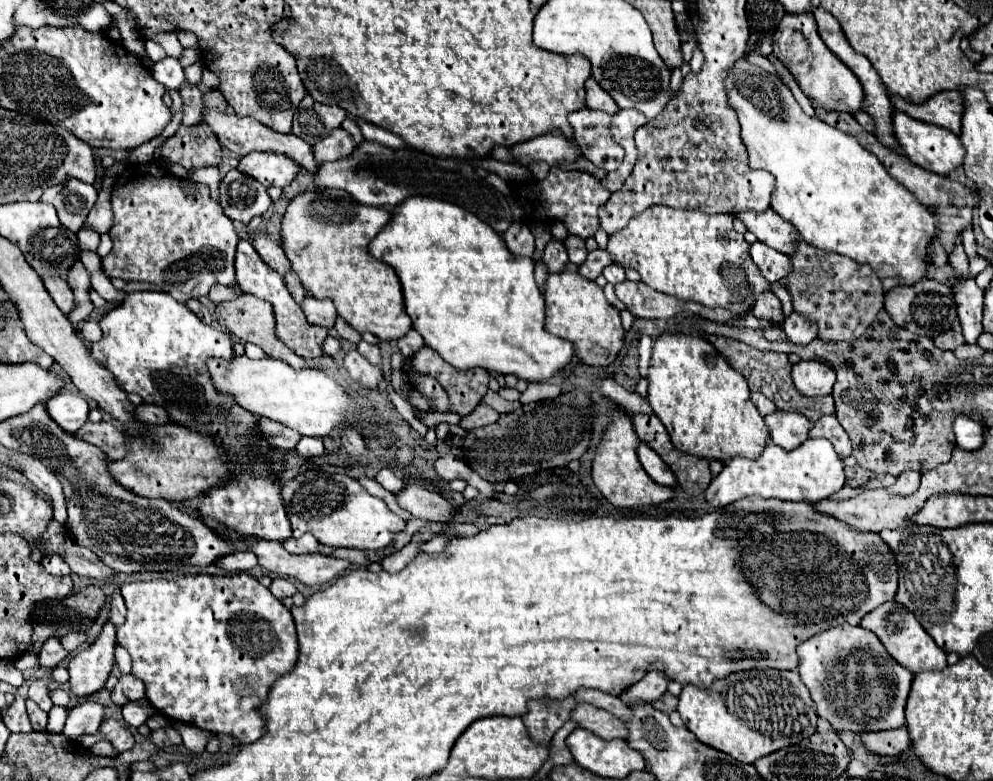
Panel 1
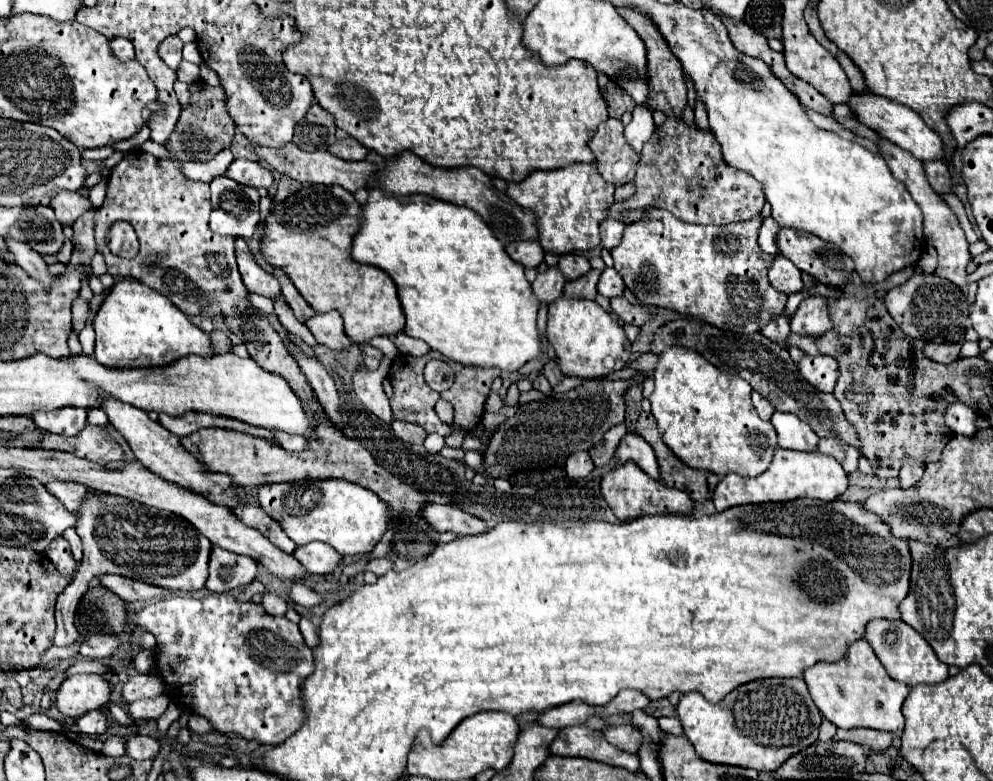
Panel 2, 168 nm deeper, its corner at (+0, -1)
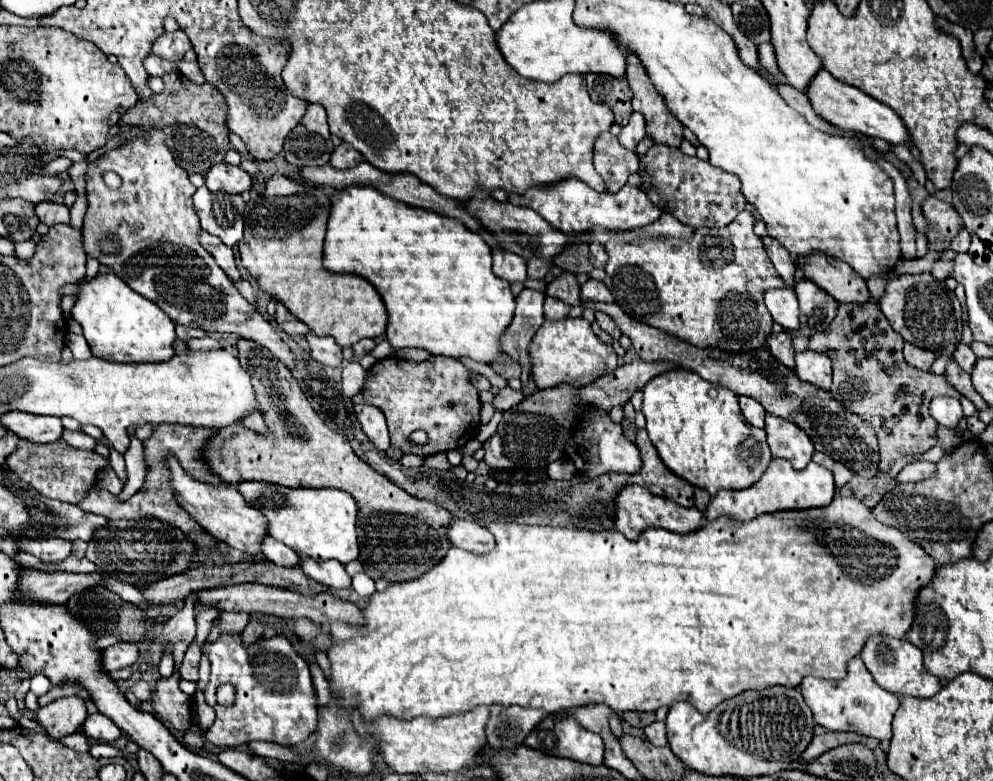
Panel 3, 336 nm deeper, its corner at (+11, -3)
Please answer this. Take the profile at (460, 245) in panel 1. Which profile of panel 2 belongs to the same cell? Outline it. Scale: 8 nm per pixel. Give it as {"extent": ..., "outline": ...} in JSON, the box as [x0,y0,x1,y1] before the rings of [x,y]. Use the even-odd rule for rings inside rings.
{"extent":[353,190,545,372],"outline":[[[369,190],[361,222],[361,230],[353,238],[353,260],[377,266],[393,278],[407,316],[405,334],[427,342],[431,350],[441,352],[453,362],[475,368],[515,372],[525,362],[545,354],[537,328],[539,302],[525,278],[525,268],[509,258],[503,244],[477,212],[425,194],[389,196],[381,190]]]}

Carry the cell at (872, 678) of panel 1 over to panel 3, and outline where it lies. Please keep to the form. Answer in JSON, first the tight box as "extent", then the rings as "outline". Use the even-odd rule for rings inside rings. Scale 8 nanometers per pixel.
{"extent":[802,656,900,740],"outline":[[[860,656],[848,662],[848,676],[844,680],[822,680],[814,676],[806,676],[802,680],[802,696],[810,706],[814,720],[824,726],[826,730],[840,730],[840,732],[856,732],[862,736],[872,736],[878,740],[892,738],[892,718],[900,706],[896,694],[886,692],[880,688],[872,674],[866,670]]]}

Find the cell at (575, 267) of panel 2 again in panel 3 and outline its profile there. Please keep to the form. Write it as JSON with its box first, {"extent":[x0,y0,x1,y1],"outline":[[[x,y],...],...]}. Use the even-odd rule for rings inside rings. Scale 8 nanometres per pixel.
{"extent":[546,272,580,306],"outline":[[[564,272],[560,278],[550,282],[546,294],[566,302],[568,306],[580,306],[580,286],[572,272]]]}

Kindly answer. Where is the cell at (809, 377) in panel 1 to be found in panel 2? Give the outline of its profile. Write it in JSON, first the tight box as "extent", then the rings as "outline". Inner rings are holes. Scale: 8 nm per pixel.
{"extent":[797,356,839,392],"outline":[[[803,356],[797,364],[801,376],[821,392],[833,392],[839,370],[831,356]]]}

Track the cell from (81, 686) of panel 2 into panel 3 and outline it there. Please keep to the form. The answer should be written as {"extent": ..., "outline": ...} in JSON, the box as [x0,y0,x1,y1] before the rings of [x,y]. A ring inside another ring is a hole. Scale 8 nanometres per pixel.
{"extent":[34,696,88,740],"outline":[[[68,696],[40,708],[34,720],[44,728],[46,736],[50,736],[52,740],[60,740],[66,734],[78,732],[86,716],[88,714],[84,700],[78,696]]]}

